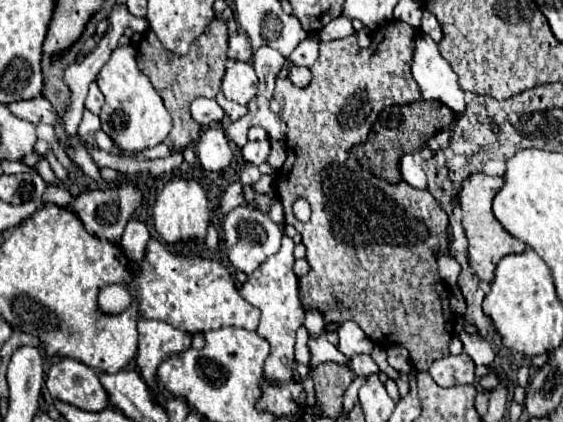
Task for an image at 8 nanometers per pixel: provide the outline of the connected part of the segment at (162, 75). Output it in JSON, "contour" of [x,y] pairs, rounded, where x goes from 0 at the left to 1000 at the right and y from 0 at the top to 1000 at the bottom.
{"contour":[[[378,45],[378,55],[371,55],[364,78],[343,97],[336,130],[329,135],[314,135],[293,121],[279,83],[272,83],[272,73],[258,73],[243,107],[243,154],[268,187],[297,263],[304,268],[307,299],[290,339],[304,358],[325,358],[336,344],[346,344],[346,334],[357,320],[359,299],[339,277],[336,254],[343,235],[382,230],[393,211],[393,192],[400,178],[400,154],[403,154],[403,59],[393,45]]]}

